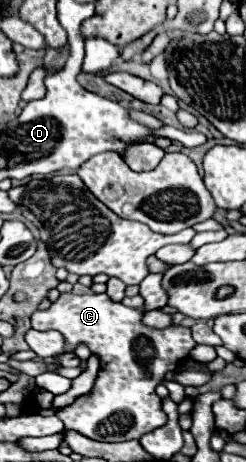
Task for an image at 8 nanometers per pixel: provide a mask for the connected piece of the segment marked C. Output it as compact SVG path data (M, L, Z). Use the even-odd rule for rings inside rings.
M148 274L140 282L140 295L144 299L141 309L126 308L120 302L110 300L108 294L78 296L74 292L64 292L58 296L56 302L50 304L50 308L32 312L30 322L34 330L58 330L68 344L86 342L94 354L104 354L102 368L98 372L96 384L92 386L94 392L88 392L76 398L70 406L56 410L56 416L64 422L66 430L78 430L94 440L122 442L132 438L138 440L148 430L160 428L167 421L162 410L162 400L154 392L154 388L164 380L164 374L168 370L176 370L180 364L186 362L188 352L190 348L194 348L196 342L190 336L190 328L172 326L156 330L146 328L140 322L144 312L160 309L168 303L168 294L162 290L160 280L162 274ZM102 348L110 348L110 352L104 352Z

